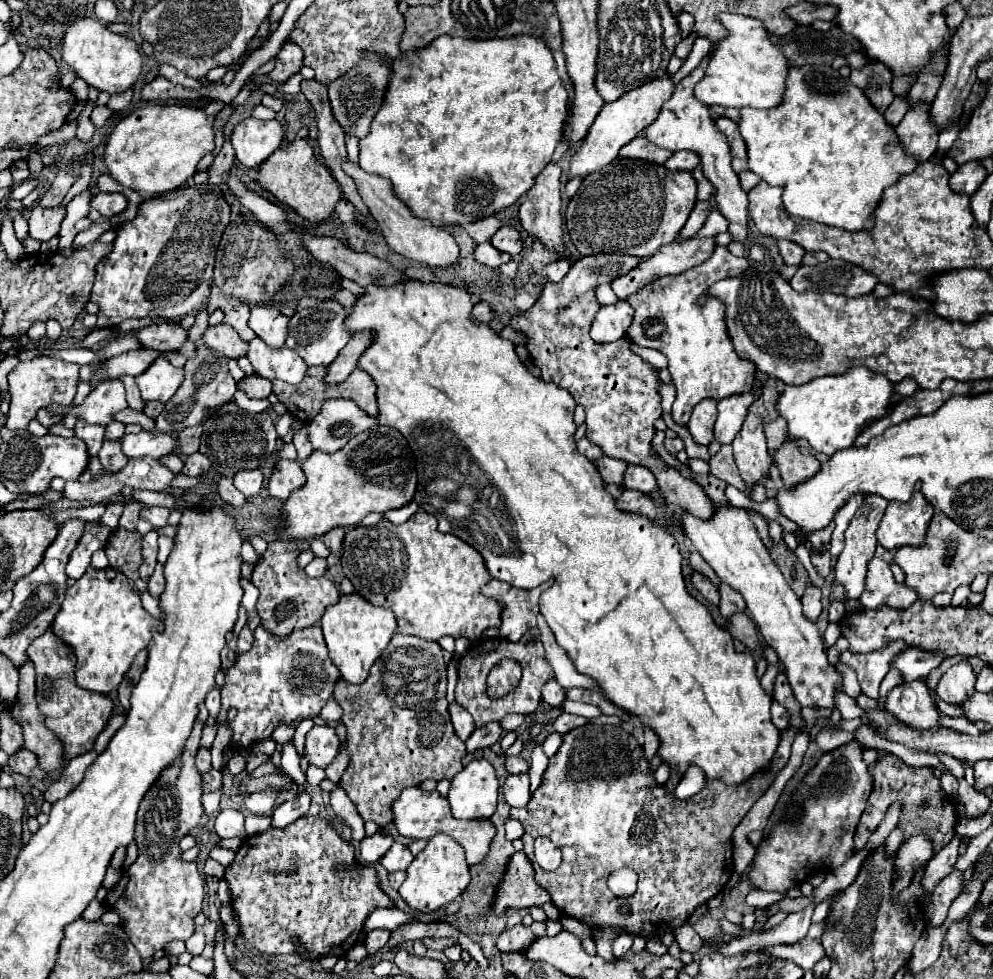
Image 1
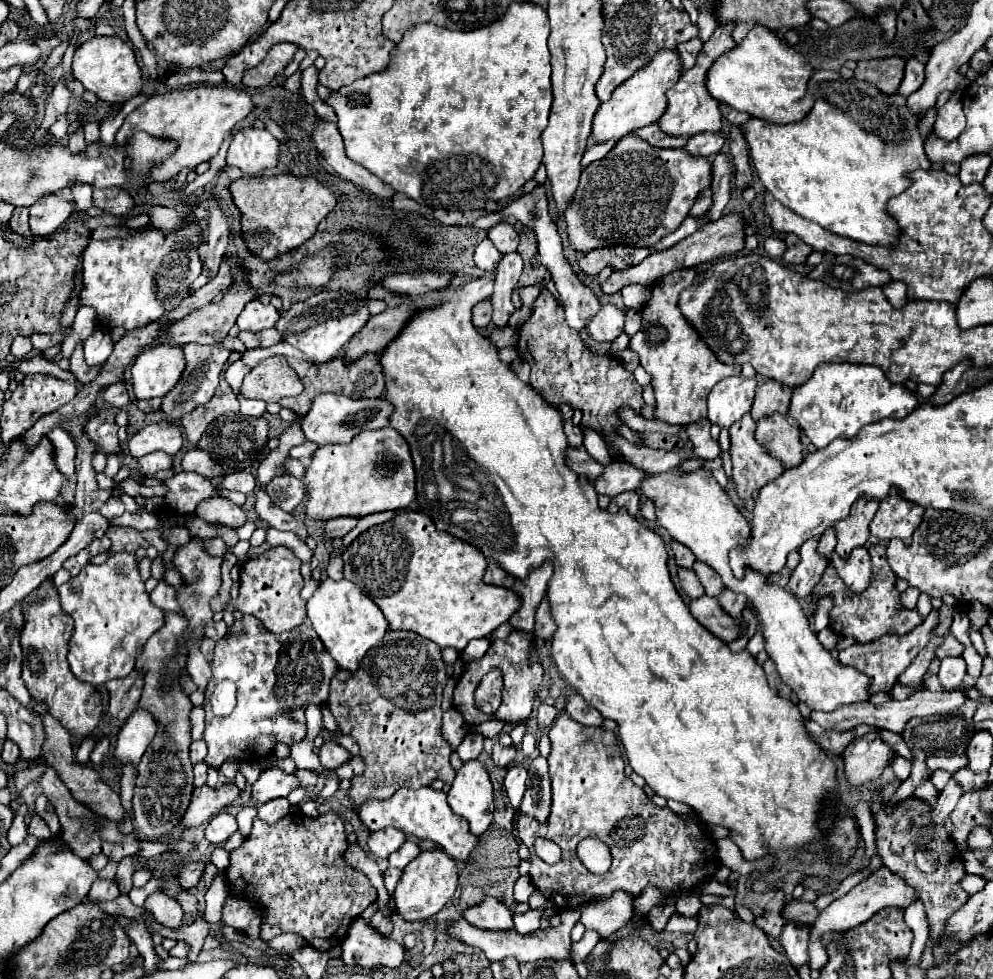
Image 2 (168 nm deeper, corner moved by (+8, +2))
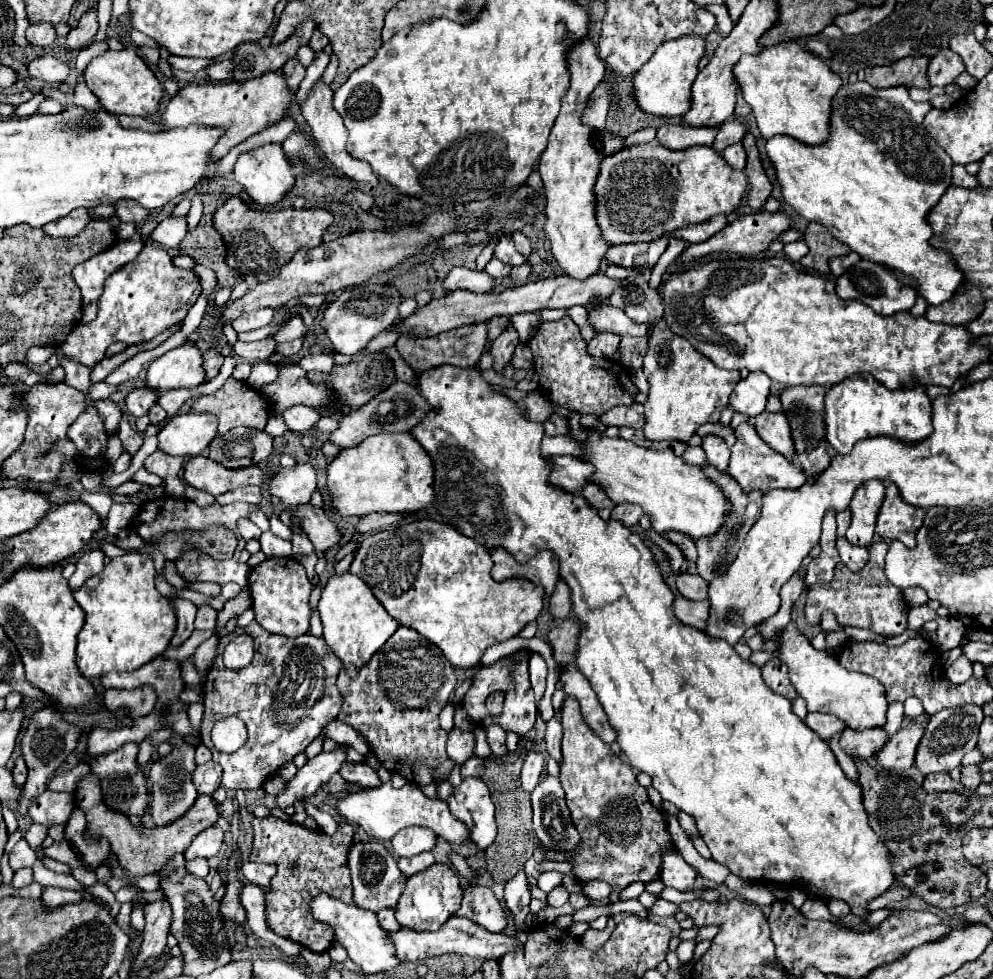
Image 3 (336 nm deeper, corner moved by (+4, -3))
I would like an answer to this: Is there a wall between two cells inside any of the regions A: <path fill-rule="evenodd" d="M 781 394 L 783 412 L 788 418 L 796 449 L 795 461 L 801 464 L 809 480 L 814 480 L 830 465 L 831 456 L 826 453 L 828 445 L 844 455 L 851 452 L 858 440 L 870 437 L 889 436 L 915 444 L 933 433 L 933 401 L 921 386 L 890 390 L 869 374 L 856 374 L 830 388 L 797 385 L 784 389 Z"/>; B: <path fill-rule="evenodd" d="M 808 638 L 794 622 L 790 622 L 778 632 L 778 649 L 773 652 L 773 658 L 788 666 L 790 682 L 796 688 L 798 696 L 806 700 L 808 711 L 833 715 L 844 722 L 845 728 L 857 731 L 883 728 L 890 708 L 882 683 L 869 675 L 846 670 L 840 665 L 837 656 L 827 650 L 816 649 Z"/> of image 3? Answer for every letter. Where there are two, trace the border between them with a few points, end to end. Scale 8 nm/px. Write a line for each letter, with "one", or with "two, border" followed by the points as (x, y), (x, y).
A: two, border (827, 388), (822, 399), (822, 419), (824, 438), (829, 444)
B: one

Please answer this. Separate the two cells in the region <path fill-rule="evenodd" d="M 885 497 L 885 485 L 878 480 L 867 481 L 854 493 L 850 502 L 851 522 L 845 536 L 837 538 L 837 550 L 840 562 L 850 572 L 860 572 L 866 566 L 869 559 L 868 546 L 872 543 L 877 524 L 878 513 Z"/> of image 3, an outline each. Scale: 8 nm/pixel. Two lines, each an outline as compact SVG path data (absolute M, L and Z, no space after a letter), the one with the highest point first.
M878 480L867 481L854 493L849 507L851 522L845 534L849 544L868 548L872 543L884 497L885 485Z
M845 536L837 538L837 550L840 556L840 562L850 572L860 572L868 562L869 554L867 547L851 545Z

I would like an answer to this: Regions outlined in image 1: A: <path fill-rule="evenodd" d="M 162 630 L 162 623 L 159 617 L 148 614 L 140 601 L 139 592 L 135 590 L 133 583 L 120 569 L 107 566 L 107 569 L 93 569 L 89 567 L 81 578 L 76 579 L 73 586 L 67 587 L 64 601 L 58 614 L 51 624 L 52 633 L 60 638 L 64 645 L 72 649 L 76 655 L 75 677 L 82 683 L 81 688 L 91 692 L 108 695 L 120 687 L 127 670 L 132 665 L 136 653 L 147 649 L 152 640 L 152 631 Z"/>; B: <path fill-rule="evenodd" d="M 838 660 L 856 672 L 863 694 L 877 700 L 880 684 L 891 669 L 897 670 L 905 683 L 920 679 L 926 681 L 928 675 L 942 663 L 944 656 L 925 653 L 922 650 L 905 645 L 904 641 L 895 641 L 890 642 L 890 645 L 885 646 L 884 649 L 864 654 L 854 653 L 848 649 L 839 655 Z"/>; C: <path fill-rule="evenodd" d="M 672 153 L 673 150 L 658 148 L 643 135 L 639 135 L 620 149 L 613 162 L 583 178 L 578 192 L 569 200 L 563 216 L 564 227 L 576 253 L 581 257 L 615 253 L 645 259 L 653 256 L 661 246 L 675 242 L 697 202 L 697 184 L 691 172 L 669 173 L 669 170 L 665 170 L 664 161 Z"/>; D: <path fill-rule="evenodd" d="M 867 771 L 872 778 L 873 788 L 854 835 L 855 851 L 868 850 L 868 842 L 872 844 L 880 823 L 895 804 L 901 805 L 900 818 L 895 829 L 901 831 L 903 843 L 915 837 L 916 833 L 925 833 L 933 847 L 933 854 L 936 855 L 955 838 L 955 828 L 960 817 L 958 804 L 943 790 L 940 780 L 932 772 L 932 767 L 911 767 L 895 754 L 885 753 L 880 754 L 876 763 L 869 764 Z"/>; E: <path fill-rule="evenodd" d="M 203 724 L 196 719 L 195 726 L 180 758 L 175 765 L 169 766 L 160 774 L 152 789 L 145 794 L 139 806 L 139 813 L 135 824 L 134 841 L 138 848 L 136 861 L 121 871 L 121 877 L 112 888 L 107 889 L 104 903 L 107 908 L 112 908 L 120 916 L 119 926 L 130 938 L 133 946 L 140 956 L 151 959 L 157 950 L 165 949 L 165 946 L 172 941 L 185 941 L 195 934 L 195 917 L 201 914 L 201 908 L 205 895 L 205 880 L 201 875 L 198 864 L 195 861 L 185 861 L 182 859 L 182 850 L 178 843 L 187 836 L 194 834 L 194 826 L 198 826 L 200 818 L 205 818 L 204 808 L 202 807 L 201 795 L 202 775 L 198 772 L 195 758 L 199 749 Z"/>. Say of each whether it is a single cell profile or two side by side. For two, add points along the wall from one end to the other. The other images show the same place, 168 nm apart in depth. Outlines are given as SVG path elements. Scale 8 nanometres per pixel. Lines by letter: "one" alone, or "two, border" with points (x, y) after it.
A: one
B: two, border (908, 647), (902, 649), (889, 662), (890, 669)
C: two, border (618, 157), (646, 160), (663, 165)
D: one
E: one

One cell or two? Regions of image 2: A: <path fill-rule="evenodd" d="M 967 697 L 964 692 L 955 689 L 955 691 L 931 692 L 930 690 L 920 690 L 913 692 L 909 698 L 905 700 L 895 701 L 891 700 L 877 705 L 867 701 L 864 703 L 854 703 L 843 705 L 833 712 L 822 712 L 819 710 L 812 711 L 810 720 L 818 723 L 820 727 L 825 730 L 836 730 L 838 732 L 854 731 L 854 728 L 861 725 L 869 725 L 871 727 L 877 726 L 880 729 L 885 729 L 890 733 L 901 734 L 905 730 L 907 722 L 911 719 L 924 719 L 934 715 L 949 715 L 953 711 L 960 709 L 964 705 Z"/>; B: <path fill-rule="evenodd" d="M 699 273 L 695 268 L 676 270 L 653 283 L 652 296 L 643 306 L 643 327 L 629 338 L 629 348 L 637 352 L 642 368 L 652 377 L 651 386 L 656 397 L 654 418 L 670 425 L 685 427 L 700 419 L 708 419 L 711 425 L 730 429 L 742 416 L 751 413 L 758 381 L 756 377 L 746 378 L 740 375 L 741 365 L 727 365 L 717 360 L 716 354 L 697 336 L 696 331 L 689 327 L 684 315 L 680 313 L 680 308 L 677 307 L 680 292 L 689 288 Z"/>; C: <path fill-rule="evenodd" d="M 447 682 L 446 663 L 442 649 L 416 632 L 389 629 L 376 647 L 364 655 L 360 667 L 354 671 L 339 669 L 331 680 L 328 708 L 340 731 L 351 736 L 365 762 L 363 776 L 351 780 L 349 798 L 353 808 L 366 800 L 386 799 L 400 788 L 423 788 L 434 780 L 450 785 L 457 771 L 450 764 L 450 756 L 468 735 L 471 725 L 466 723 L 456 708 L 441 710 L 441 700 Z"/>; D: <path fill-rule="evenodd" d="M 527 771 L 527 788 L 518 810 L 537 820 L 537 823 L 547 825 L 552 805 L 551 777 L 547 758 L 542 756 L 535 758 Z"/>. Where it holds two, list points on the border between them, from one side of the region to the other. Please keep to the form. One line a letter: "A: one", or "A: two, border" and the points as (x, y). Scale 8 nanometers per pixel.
A: one
B: two, border (739, 375), (731, 375), (721, 379), (710, 390), (706, 398), (707, 418)
C: two, border (443, 711), (440, 724), (441, 736), (453, 750)
D: one

